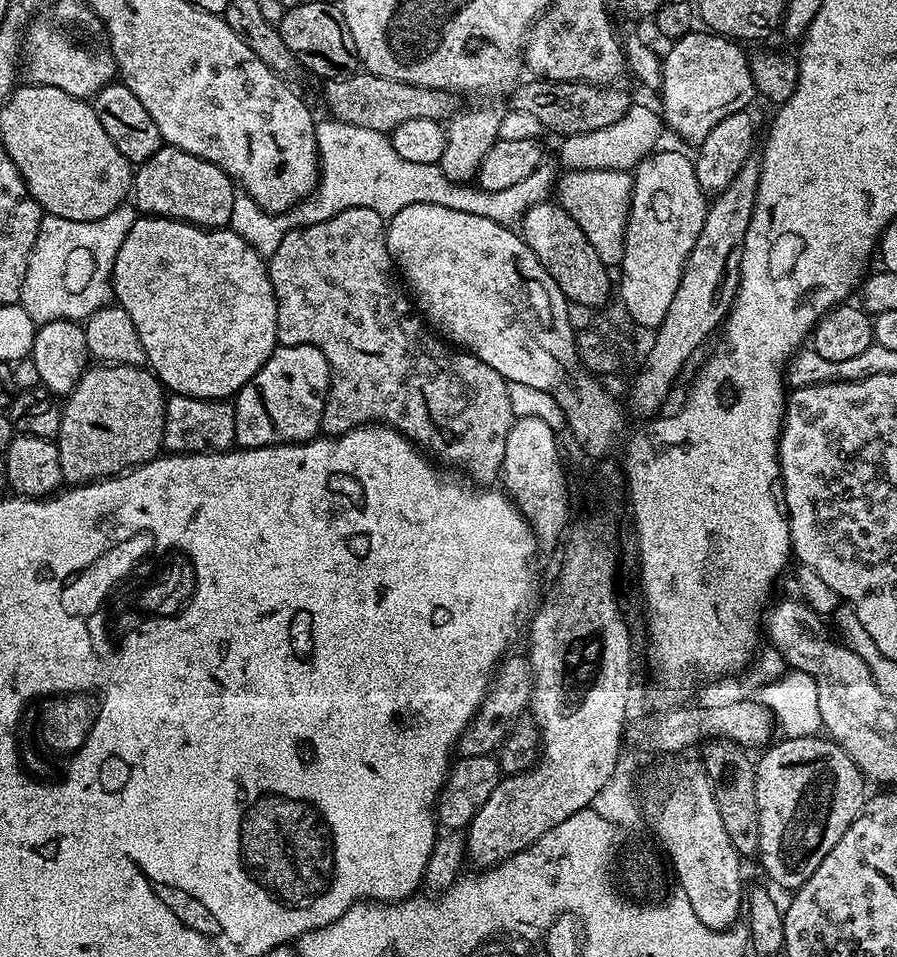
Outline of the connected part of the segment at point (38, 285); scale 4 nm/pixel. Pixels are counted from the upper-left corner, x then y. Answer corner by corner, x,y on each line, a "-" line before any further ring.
125,202
115,208
106,218
94,222
70,222
70,218
58,218
45,215
40,221
38,238
34,242
34,250
28,259
26,278
22,282
19,305
30,314
36,325
54,322
55,320
75,320
83,322
99,308
106,308
113,303
112,271
114,258
118,258
118,246
130,234
130,226
138,219
138,212
131,203

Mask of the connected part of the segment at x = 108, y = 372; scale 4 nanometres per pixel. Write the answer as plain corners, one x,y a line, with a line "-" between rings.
106,363
89,367
62,404
62,426
55,442
65,481
72,486
90,484
94,480
106,480
155,460
164,448
165,403
166,389
156,373
147,367

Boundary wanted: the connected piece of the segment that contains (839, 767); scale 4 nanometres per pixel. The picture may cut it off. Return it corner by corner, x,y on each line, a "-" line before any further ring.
789,735
788,740
777,739
755,761
756,789
754,798
758,800
758,834
760,835
760,851
758,861
764,872
780,888
795,890
802,887
806,878
818,870
822,858
834,850
838,838
846,834
846,830
854,822
854,818
863,808
866,799
864,784
866,778
858,770
858,766
842,751
840,745
831,738
819,740
819,735

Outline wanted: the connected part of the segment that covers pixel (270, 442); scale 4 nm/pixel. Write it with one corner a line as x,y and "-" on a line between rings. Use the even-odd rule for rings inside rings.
312,344
277,346
258,374
234,397
236,444
242,448
265,448
317,439
329,382
330,370
322,350

